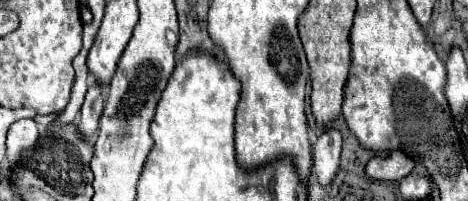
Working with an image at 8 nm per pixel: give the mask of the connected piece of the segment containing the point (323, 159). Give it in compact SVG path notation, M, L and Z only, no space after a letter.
M328 127L318 137L314 145L314 163L312 171L322 185L330 185L334 179L338 165L340 165L340 151L342 151L342 135L338 129Z

